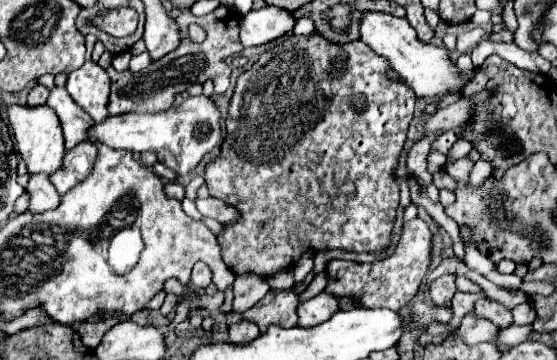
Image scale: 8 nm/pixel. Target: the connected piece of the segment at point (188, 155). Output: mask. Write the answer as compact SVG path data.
M186 97L182 105L170 107L160 113L128 113L120 117L108 117L104 123L96 123L90 129L90 139L110 145L112 149L130 149L136 153L154 151L158 161L168 165L178 175L188 175L200 159L210 153L220 141L220 113L212 99Z

